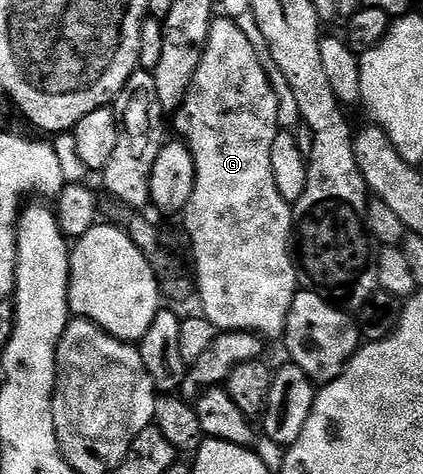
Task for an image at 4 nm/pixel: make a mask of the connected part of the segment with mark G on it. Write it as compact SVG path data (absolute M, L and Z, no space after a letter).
M219 17L214 20L209 29L209 37L207 38L207 44L203 50L203 56L201 57L201 63L197 65L197 71L193 73L193 79L189 85L185 97L183 98L183 104L180 105L179 110L174 112L173 119L175 119L175 127L179 130L178 138L182 142L187 144L187 148L190 149L193 155L193 165L195 166L195 188L193 189L193 197L189 201L185 212L185 218L187 218L187 239L191 242L191 251L195 254L195 275L193 274L193 283L197 288L197 299L199 295L199 303L203 308L201 308L201 314L204 319L209 320L209 322L214 325L216 332L222 333L224 331L252 331L253 334L262 337L264 340L270 341L270 339L284 338L287 329L287 318L291 312L291 306L295 300L295 292L297 290L297 268L295 265L295 260L293 258L293 207L292 204L285 201L285 197L281 197L281 193L277 193L277 185L273 181L273 164L269 161L269 149L273 145L273 141L279 135L281 130L281 124L279 122L279 102L277 101L275 90L271 87L271 76L269 74L268 68L266 67L264 60L257 57L257 53L253 49L253 45L249 45L249 37L245 37L245 33L241 33L238 22L233 19L228 19L226 17Z

